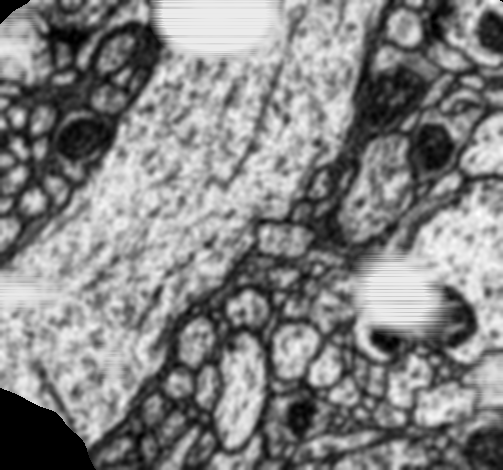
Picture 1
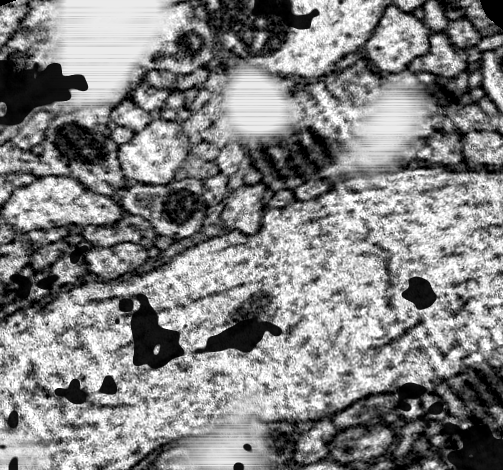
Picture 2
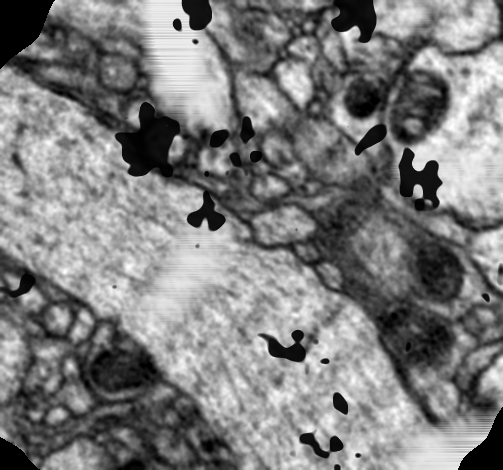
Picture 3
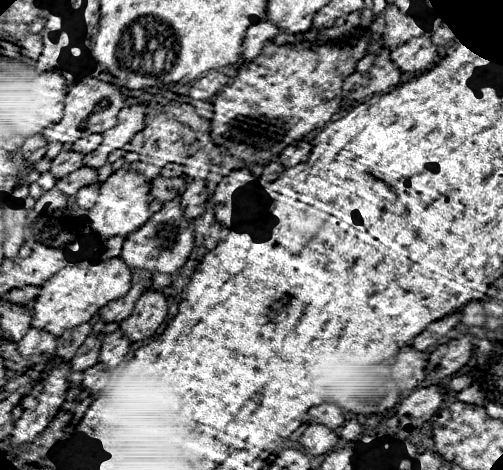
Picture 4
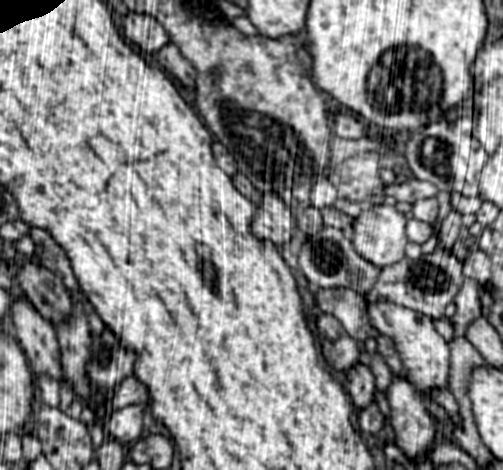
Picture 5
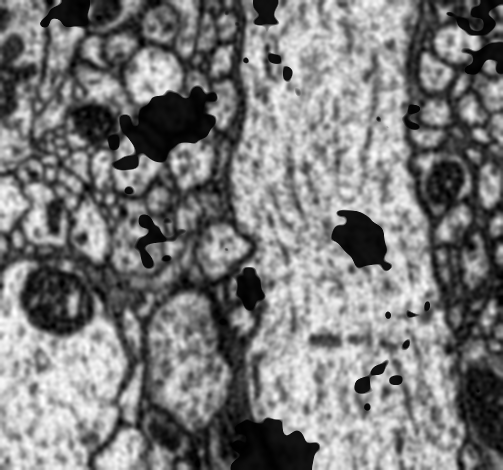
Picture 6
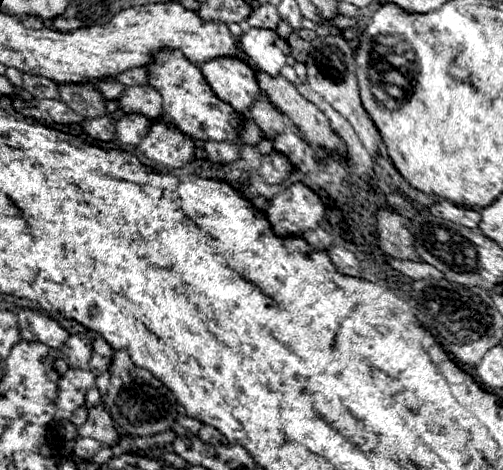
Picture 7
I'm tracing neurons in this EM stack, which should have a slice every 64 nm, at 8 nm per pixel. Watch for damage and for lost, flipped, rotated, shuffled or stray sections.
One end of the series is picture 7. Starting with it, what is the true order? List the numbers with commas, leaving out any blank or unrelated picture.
7, 3, 1, 6, 4, 2, 5

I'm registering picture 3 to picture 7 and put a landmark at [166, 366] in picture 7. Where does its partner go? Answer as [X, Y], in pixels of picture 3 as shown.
[153, 334]

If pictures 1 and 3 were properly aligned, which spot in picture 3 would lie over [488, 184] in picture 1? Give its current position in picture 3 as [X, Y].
[488, 220]

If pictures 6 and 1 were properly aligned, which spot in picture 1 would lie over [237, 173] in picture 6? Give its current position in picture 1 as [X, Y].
[214, 275]

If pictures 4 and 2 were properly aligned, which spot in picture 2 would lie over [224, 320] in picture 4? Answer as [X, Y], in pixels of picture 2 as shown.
[193, 299]

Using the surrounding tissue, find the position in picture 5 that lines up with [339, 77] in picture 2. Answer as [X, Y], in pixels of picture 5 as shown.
[299, 67]

